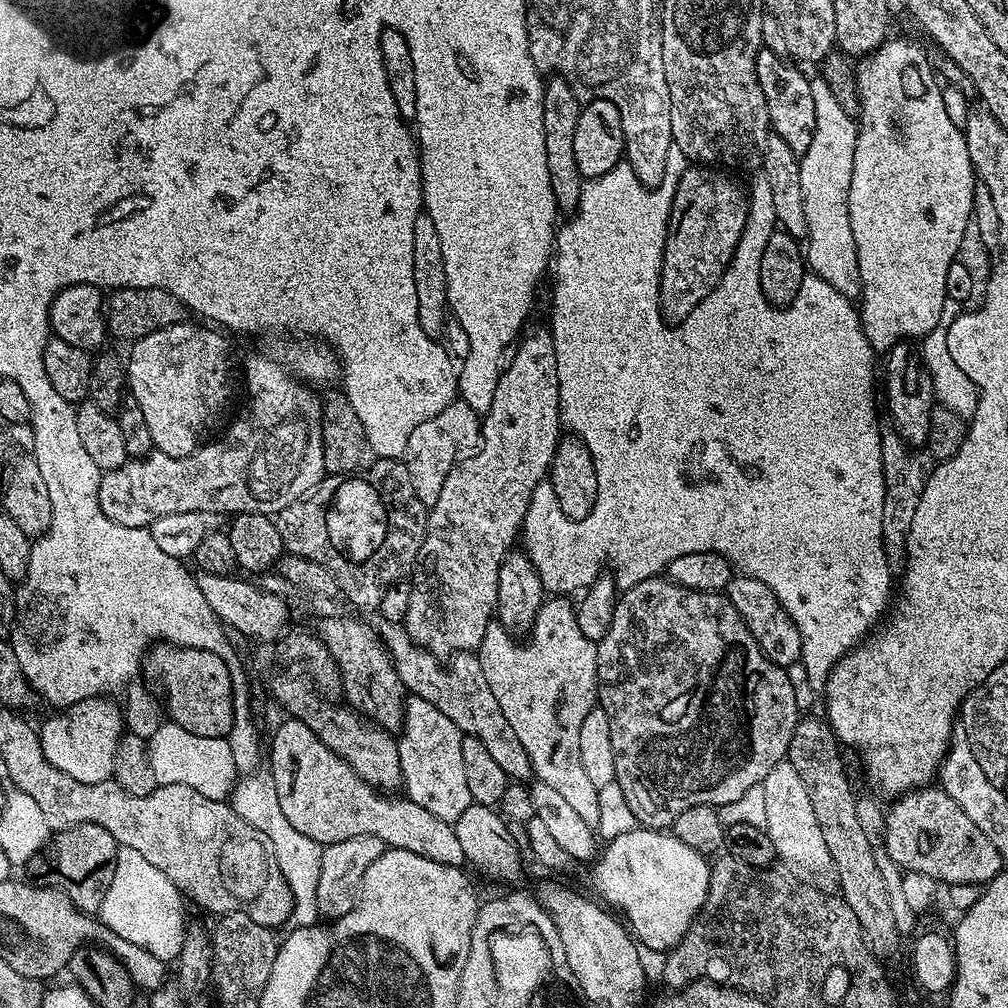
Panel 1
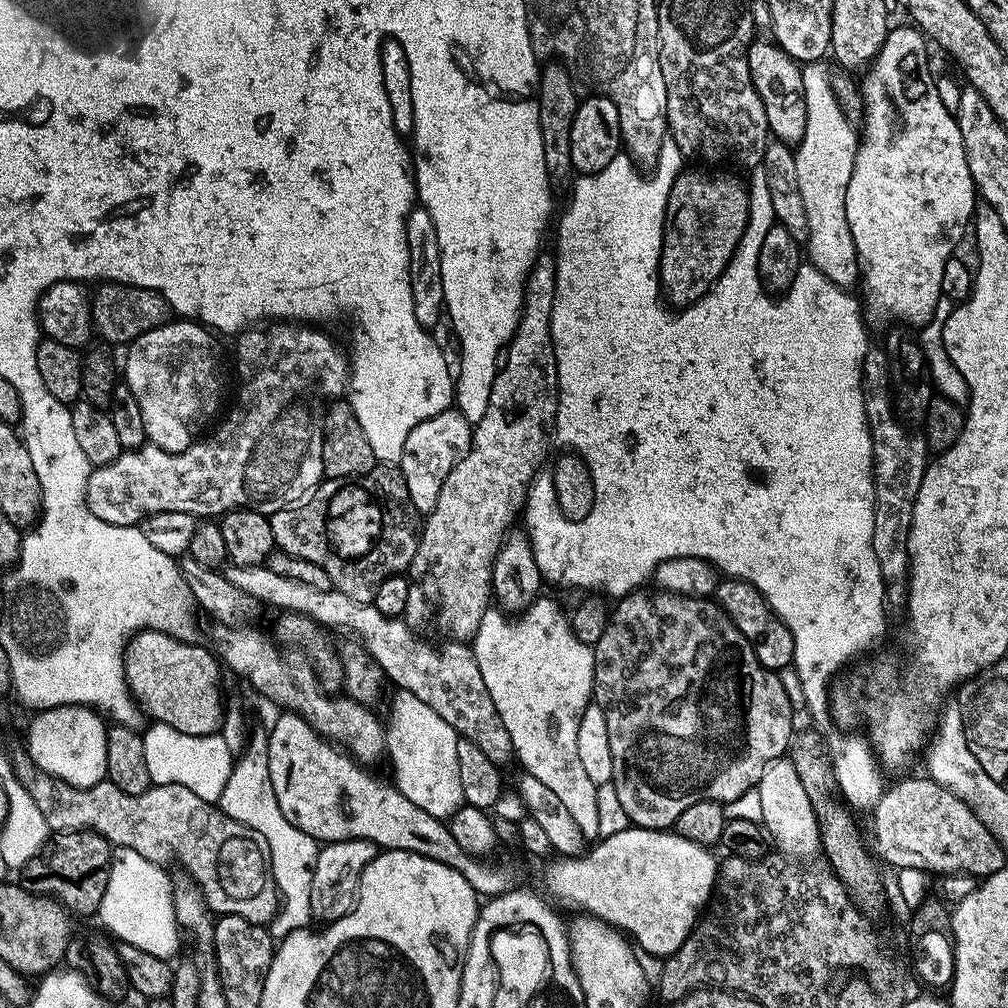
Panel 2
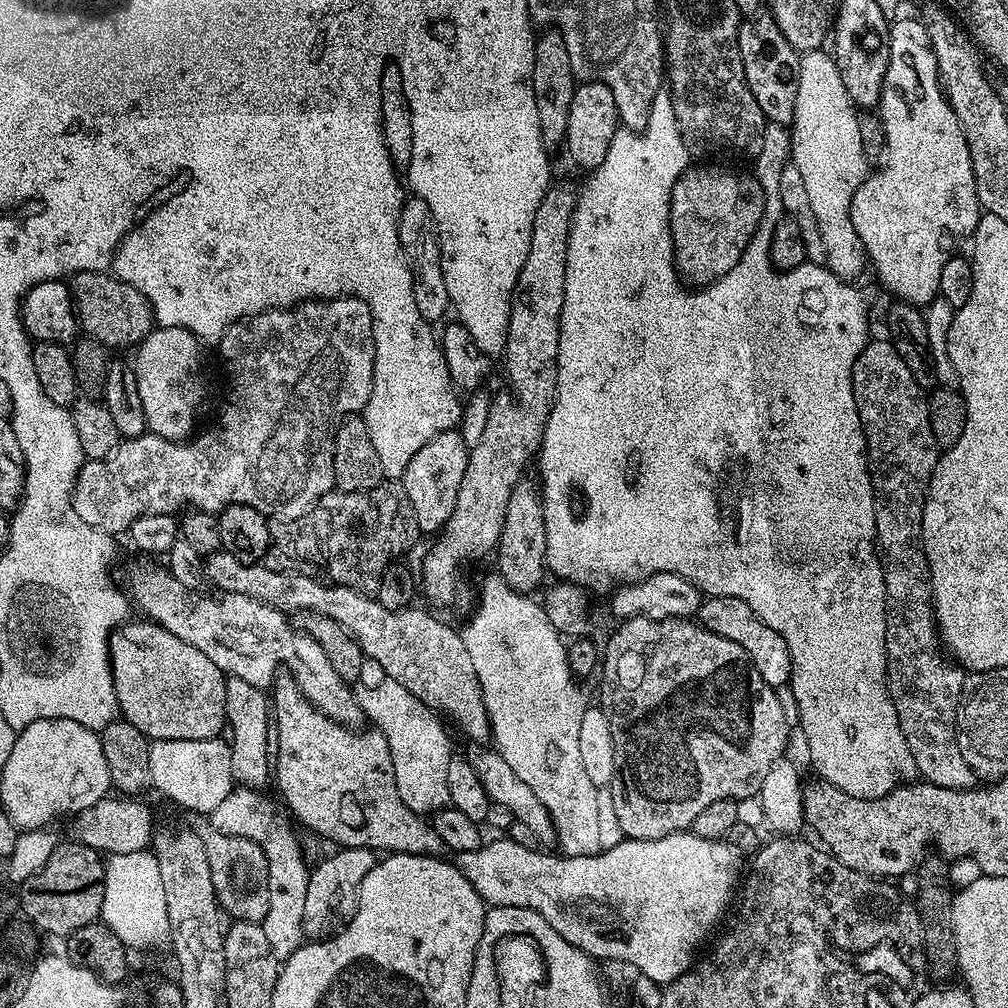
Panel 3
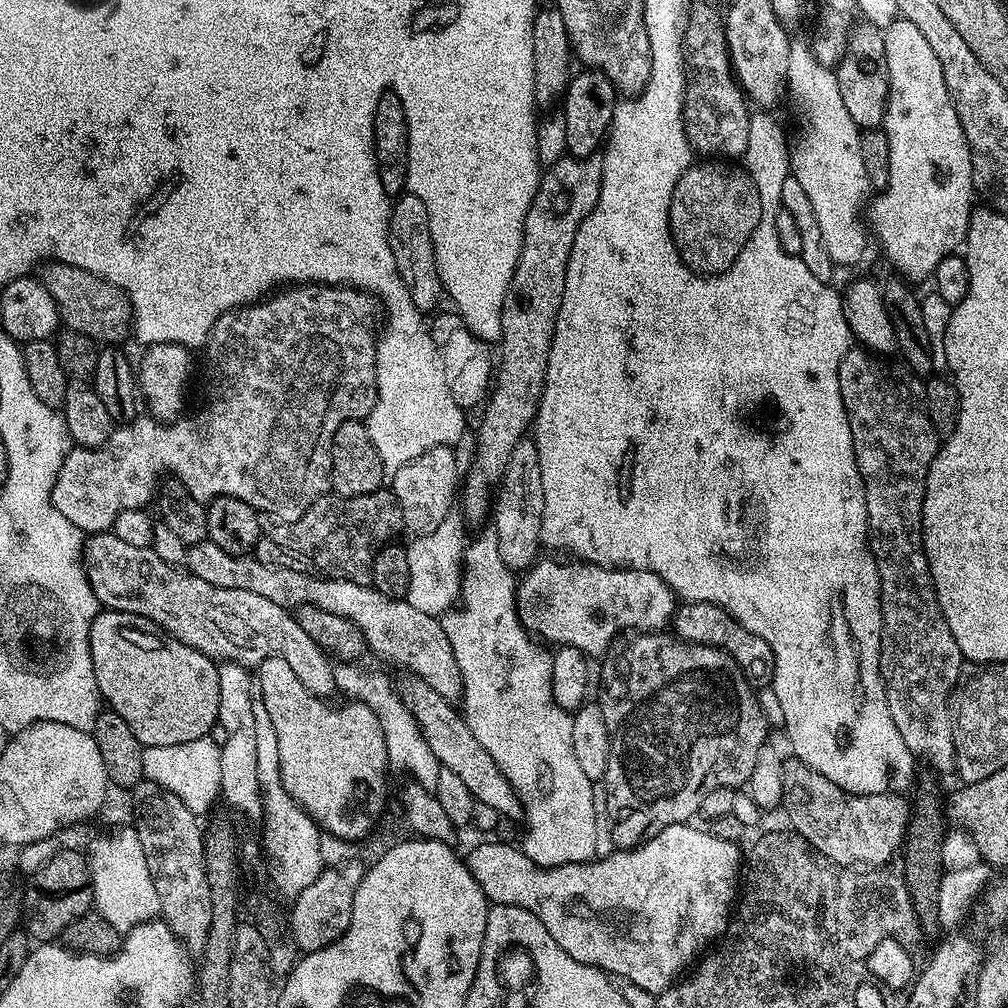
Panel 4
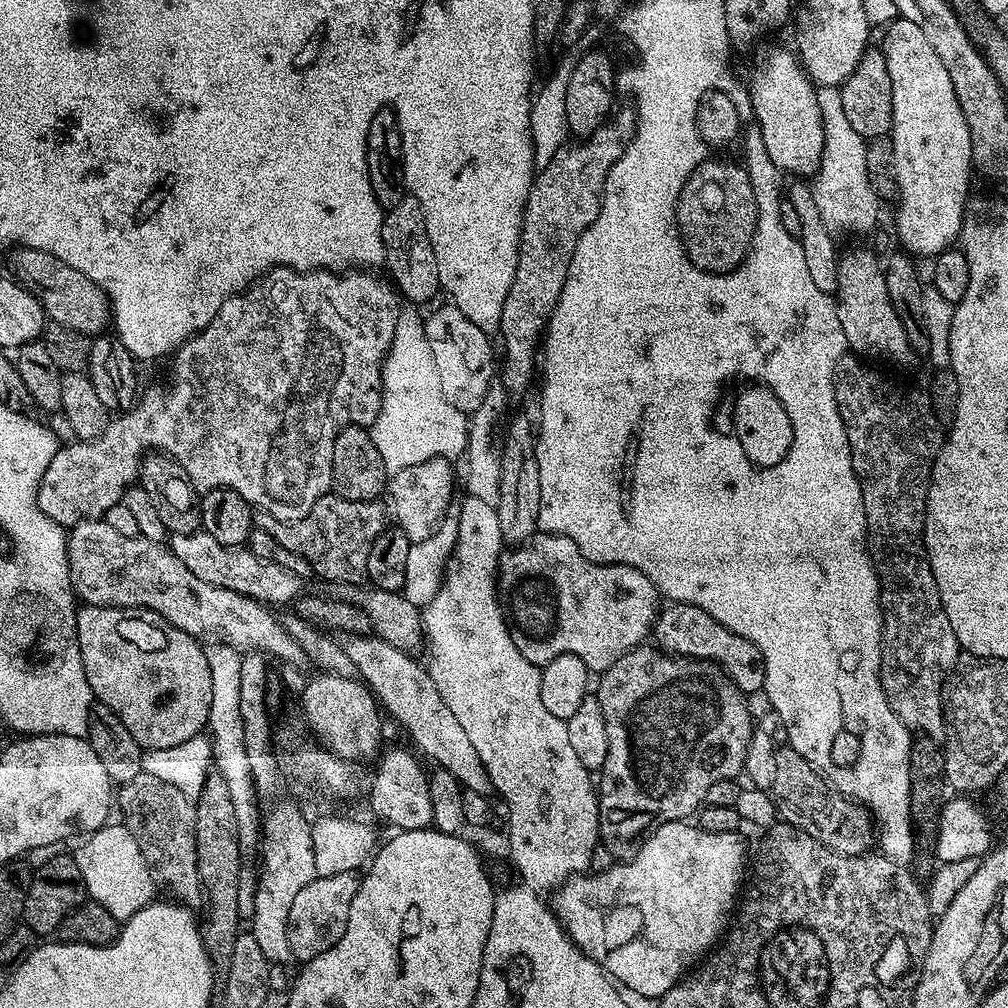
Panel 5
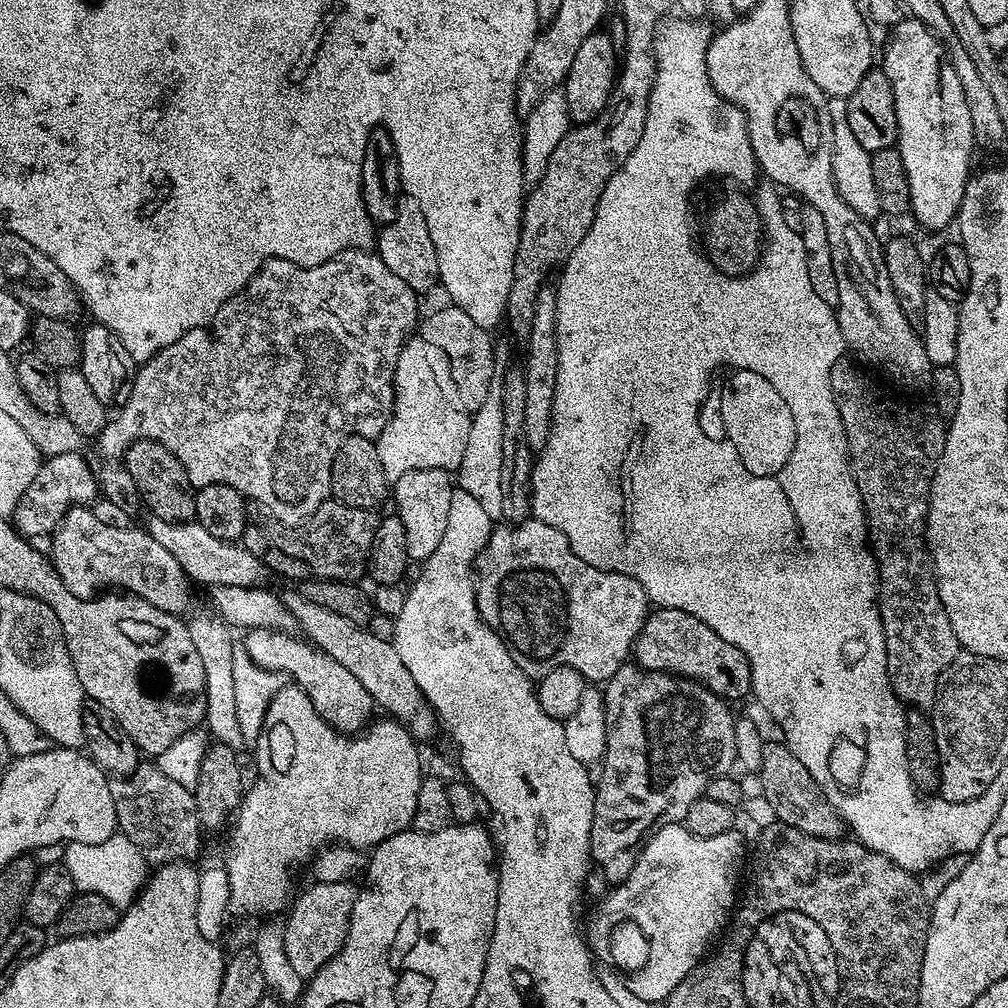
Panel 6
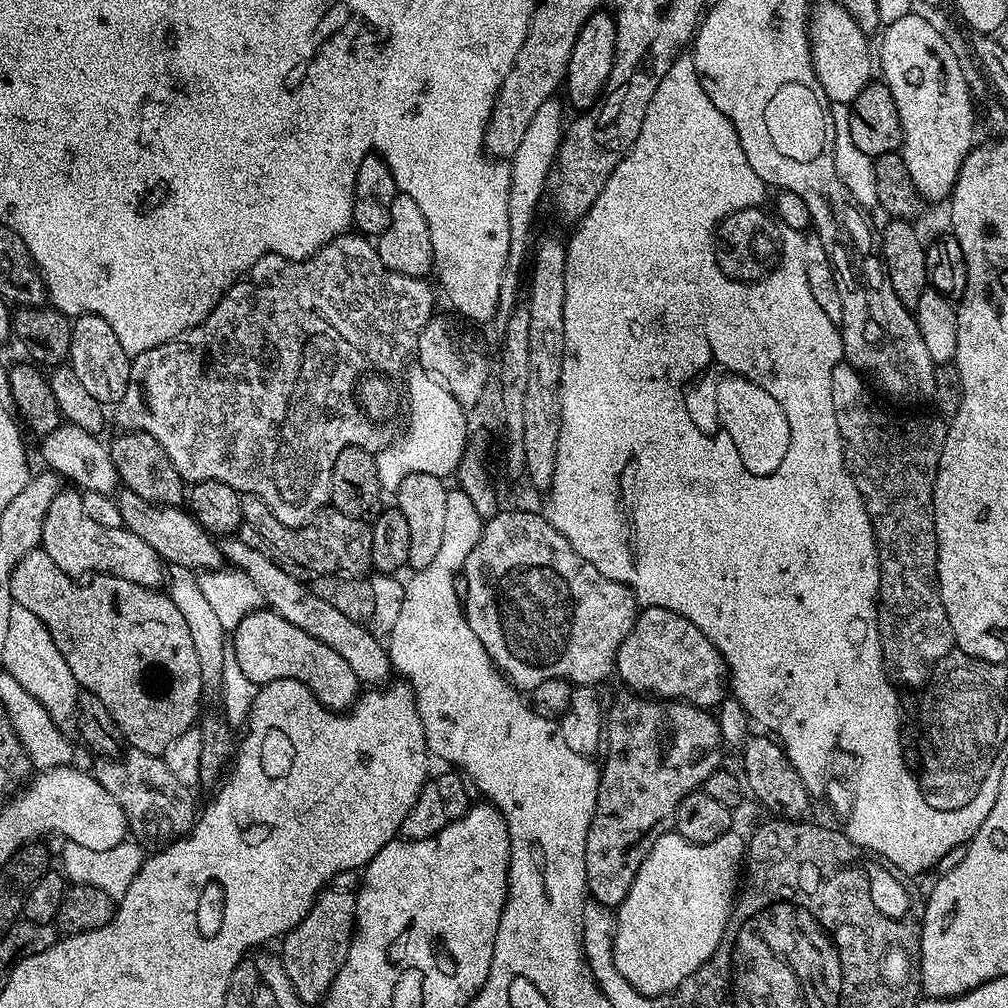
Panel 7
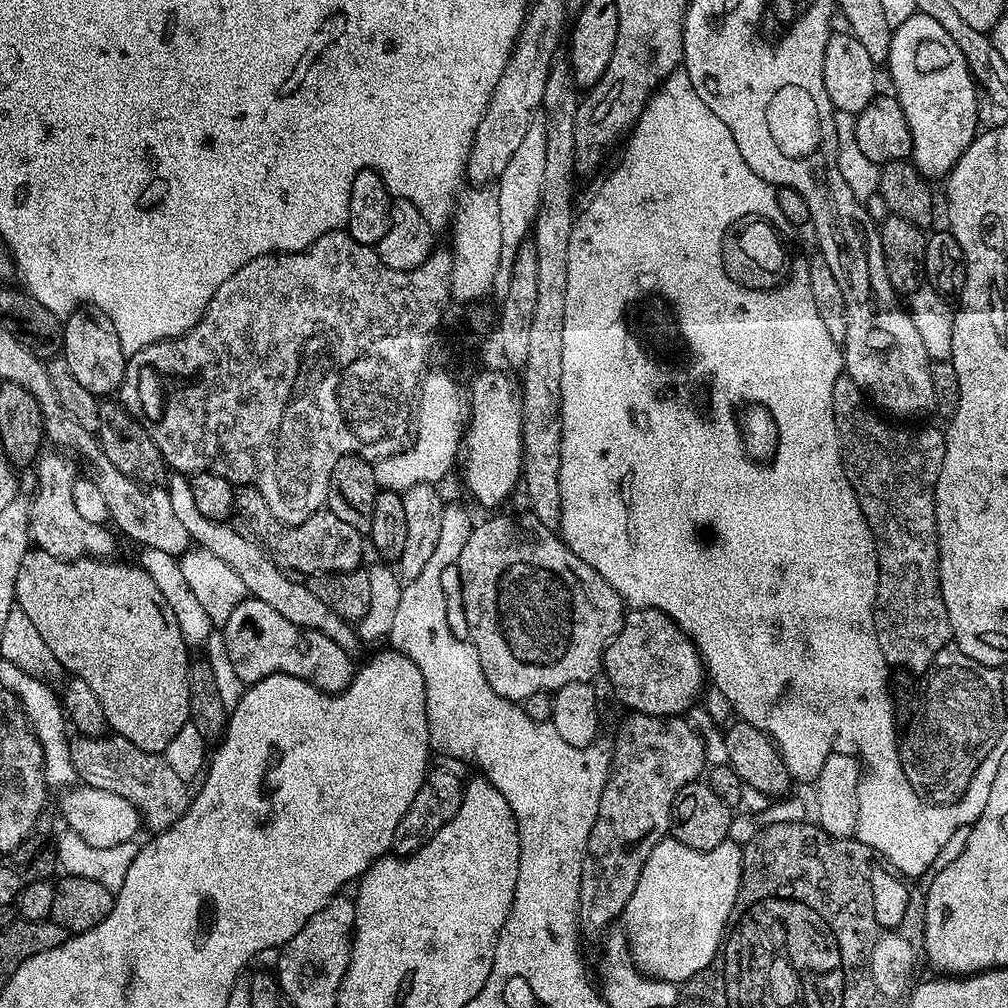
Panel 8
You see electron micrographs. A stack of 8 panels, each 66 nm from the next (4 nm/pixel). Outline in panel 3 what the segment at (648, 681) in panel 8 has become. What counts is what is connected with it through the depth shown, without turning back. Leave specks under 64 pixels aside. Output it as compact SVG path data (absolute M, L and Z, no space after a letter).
M704 596L700 607L694 613L695 619L704 628L709 628L714 634L722 634L722 638L730 638L730 642L738 642L742 650L746 650L748 661L752 668L772 688L783 689L787 685L792 673L792 659L784 639L770 626L766 626L759 618L753 616L750 606L742 602L742 598L729 596Z

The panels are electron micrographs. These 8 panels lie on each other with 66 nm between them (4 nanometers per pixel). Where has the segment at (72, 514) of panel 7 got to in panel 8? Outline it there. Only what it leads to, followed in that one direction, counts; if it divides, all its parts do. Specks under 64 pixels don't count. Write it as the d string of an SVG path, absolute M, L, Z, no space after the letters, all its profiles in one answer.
M41 455L35 461L36 493L30 496L28 505L28 535L37 549L59 560L108 558L116 548L117 537L107 527L86 522L74 507L72 468L60 456Z

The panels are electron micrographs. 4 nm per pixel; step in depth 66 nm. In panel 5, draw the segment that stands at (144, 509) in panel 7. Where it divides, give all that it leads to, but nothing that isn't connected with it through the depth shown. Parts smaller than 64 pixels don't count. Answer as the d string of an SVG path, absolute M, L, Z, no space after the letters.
M206 531L172 536L170 547L178 562L183 562L194 575L202 578L202 582L210 582L210 586L218 586L222 590L234 590L261 606L291 605L299 596L305 595L305 577L294 574L294 570L286 570L286 566L258 558L247 546L222 546L222 542L210 538Z

